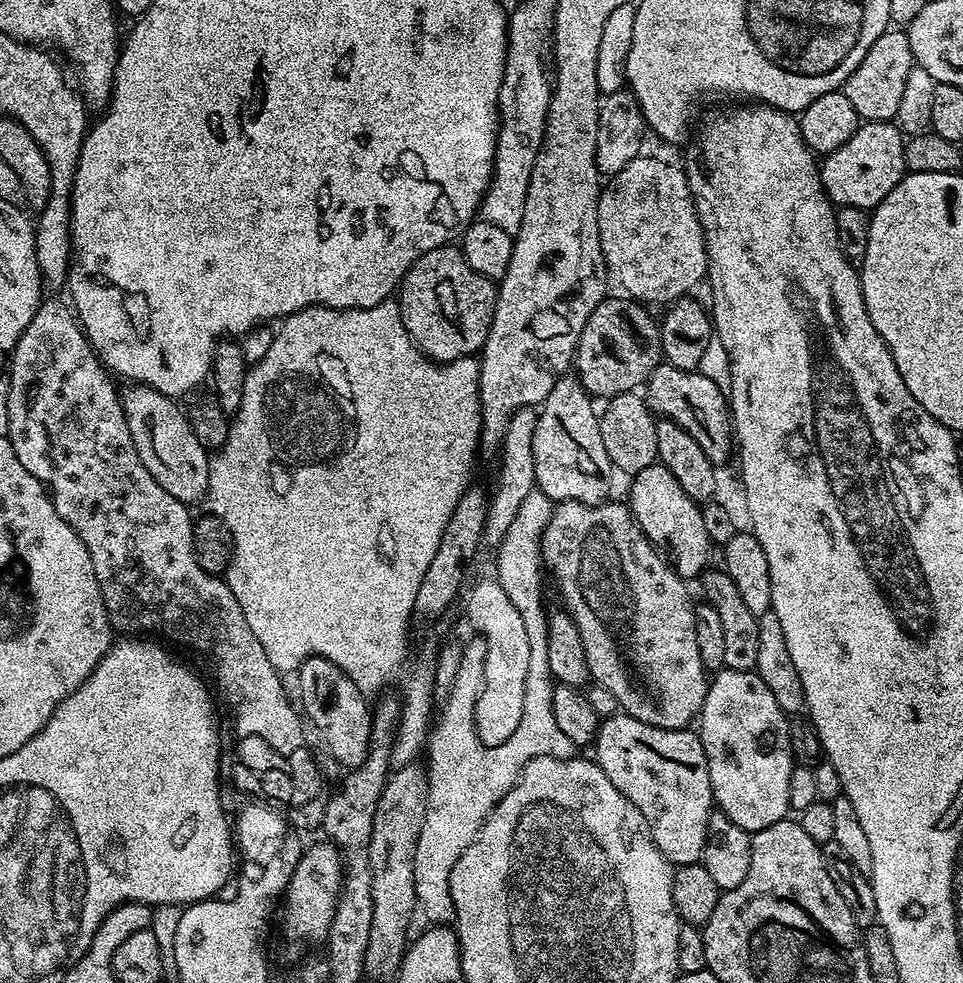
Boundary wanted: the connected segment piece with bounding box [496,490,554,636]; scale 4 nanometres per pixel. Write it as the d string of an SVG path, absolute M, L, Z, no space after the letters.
M535 490L526 496L514 518L514 526L510 526L505 540L501 542L497 552L498 578L501 580L502 589L510 602L514 604L526 624L527 636L537 636L538 626L536 622L543 623L546 618L546 611L540 602L540 572L542 576L542 561L540 558L540 535L546 530L546 526L552 517L554 502L542 491Z

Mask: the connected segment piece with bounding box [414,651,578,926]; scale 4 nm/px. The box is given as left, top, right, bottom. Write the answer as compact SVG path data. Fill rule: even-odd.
M540 651L536 655L540 661L540 684L532 705L523 709L526 730L522 730L516 740L505 735L504 743L508 748L496 745L489 752L464 752L466 735L460 731L453 730L442 722L432 732L432 749L428 752L428 764L426 763L428 801L420 837L414 850L414 890L419 915L424 915L433 925L444 926L453 919L450 870L454 870L454 862L462 858L466 846L474 842L480 827L492 813L496 803L516 785L520 775L524 773L524 767L539 756L570 760L577 755L577 745L572 744L570 738L566 738L566 734L558 730L558 722L554 722L554 681L550 666Z

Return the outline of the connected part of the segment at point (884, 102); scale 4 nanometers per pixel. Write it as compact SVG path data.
M889 30L882 33L878 42L874 42L874 46L866 50L866 58L858 62L858 66L842 86L846 98L850 98L854 110L858 110L861 121L895 121L898 106L902 106L902 94L906 94L906 82L910 78L912 67L914 61L907 31Z

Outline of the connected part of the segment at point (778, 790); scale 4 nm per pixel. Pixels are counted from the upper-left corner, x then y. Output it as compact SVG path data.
M721 668L711 677L708 693L698 717L698 735L706 750L712 798L715 807L724 812L742 830L749 834L774 826L774 822L785 819L790 809L790 774L794 767L790 734L788 733L789 717L778 706L774 694L770 694L766 682L757 676L755 671L743 672L733 668Z

